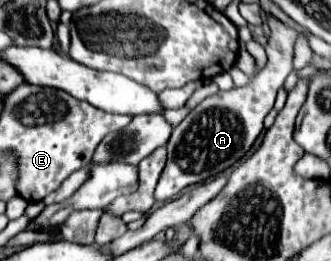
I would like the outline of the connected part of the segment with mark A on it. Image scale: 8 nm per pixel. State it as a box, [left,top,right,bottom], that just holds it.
[156,17,296,203]

